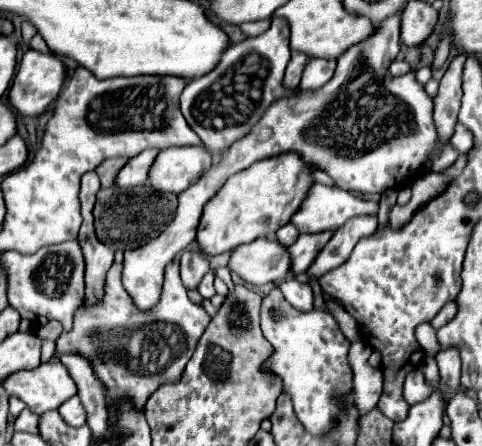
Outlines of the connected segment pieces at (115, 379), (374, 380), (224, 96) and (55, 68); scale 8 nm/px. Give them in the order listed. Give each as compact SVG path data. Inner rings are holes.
M176 259L164 269L162 297L150 311L140 311L132 303L132 297L122 287L122 263L114 263L106 275L102 299L98 299L96 305L82 303L82 307L76 309L72 331L64 331L56 339L54 357L64 353L88 357L96 379L100 379L106 389L108 421L116 421L118 405L122 401L130 401L138 411L142 411L148 397L160 385L180 381L208 323L210 315L204 307L188 299Z
M364 341L352 343L350 353L348 353L348 363L354 373L352 395L354 395L354 403L360 411L360 415L364 415L364 413L368 413L368 409L376 407L376 403L382 395L382 387L384 387L382 369L372 367L368 363L370 353L372 353L372 347L368 347L368 343L364 343Z
M272 19L266 33L250 37L242 43L234 43L222 55L220 63L208 75L190 81L180 95L180 111L192 131L202 139L204 147L210 151L220 151L230 147L236 139L250 133L262 113L276 99L292 95L294 91L284 91L282 77L290 61L288 43L288 21Z
M34 49L26 51L20 61L14 83L10 87L10 105L22 115L44 113L56 101L60 87L66 79L66 73L68 73L66 63L60 57L56 57L54 53L42 53L42 51L34 51Z

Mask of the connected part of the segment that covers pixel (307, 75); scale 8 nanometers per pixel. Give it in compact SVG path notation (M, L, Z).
M308 57L308 67L304 67L300 87L302 89L318 89L334 75L334 71L336 71L336 61L334 59Z

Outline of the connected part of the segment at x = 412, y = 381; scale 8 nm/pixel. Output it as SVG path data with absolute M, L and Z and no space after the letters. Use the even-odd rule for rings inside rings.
M414 369L408 373L406 381L404 381L404 399L414 405L418 401L424 401L434 389L426 383L424 375L420 369Z

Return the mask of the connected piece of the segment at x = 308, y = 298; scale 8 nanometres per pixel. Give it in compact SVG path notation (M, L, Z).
M286 279L278 287L280 287L284 299L292 307L296 307L300 311L312 311L314 309L312 307L312 287L308 283L296 281L296 279Z

